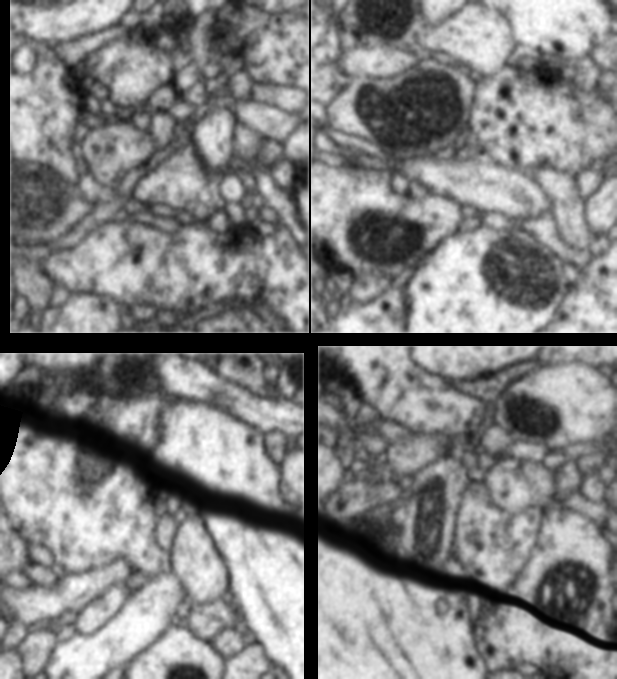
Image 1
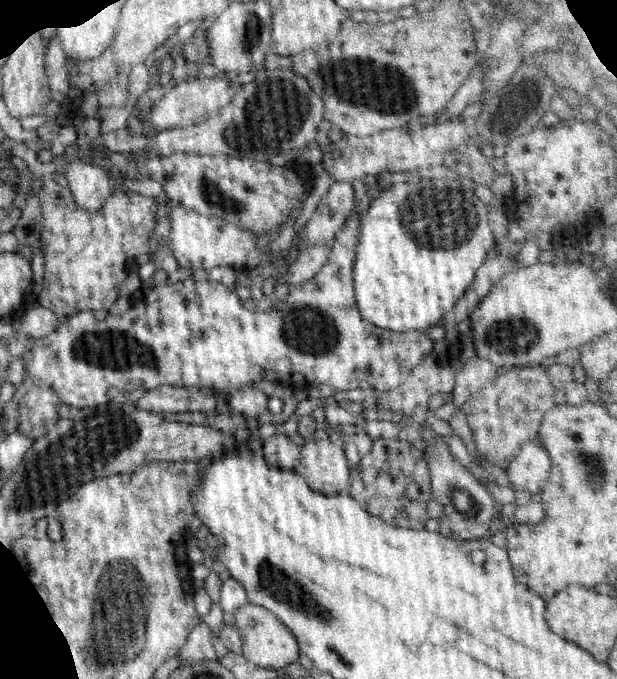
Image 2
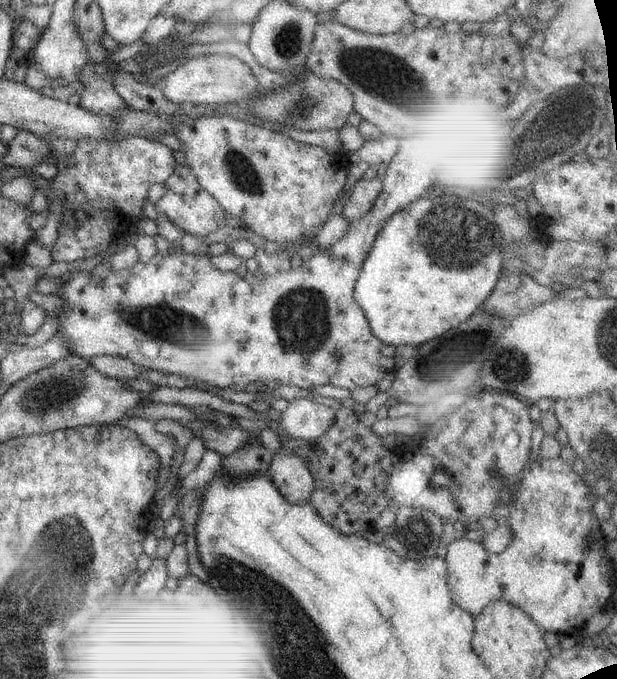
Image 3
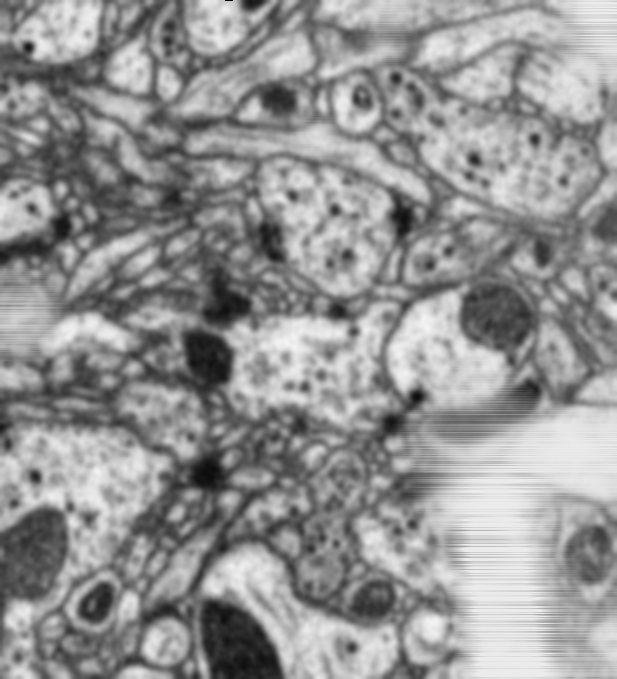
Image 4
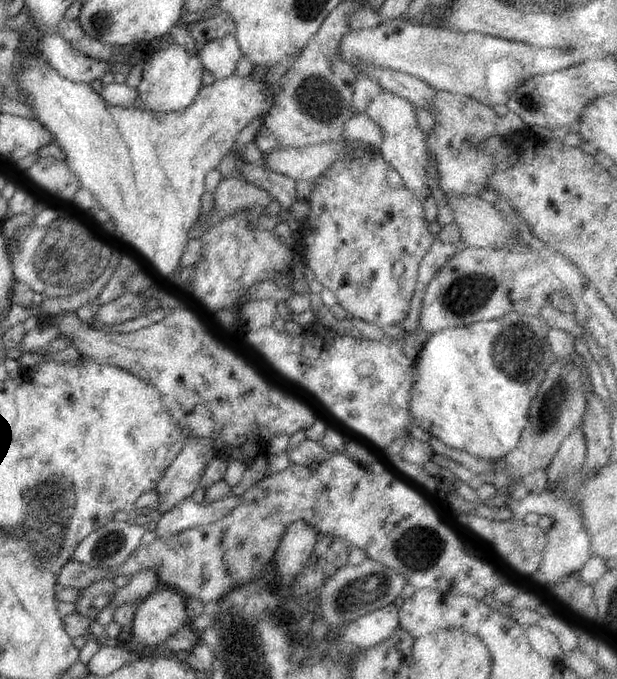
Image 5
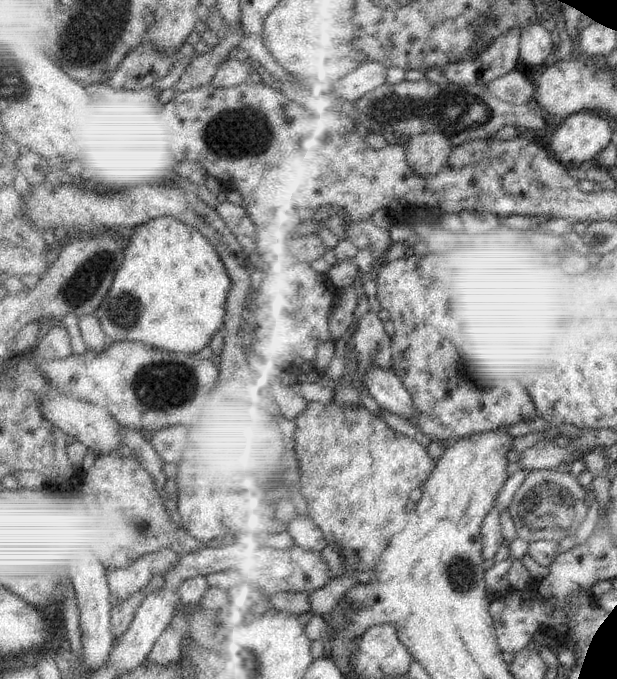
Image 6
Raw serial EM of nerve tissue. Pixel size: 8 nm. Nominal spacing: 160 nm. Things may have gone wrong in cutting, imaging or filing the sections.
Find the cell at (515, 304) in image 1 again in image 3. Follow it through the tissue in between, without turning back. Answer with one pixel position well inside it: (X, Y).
(432, 266)

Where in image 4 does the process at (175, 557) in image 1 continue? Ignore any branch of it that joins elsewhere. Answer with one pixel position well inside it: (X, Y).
(165, 642)

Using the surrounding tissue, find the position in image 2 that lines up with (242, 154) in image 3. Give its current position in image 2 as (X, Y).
(219, 177)

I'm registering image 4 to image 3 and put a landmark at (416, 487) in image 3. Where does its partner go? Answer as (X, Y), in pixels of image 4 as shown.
(398, 550)

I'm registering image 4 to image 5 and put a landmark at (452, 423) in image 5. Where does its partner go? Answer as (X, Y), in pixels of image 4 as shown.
(441, 398)

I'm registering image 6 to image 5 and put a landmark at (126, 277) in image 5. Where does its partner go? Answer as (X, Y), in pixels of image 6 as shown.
(503, 475)

